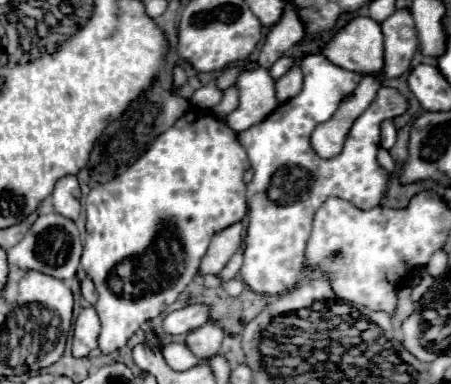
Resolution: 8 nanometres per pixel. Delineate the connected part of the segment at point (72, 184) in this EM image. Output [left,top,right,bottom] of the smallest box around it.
[52,176,80,220]

